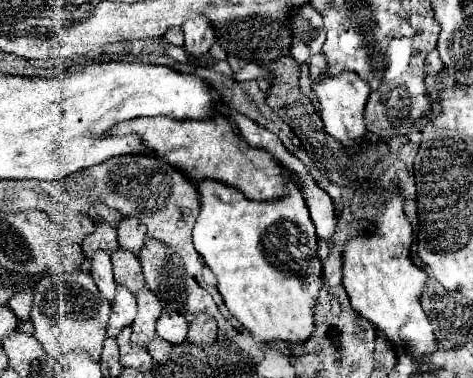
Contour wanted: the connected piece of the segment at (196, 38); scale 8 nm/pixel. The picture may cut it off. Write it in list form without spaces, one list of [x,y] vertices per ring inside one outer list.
[[[203,16],[191,18],[189,22],[183,24],[183,32],[185,32],[187,54],[193,58],[205,58],[215,42],[215,32],[211,30],[209,20]]]

